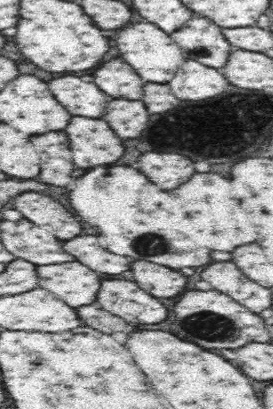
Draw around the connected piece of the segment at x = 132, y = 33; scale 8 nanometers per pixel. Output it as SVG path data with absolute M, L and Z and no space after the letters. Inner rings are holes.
M133 23L117 33L117 49L123 55L123 61L129 63L135 73L143 79L143 83L171 83L179 67L187 61L181 47L171 39L169 33L163 33L159 27L151 23Z

